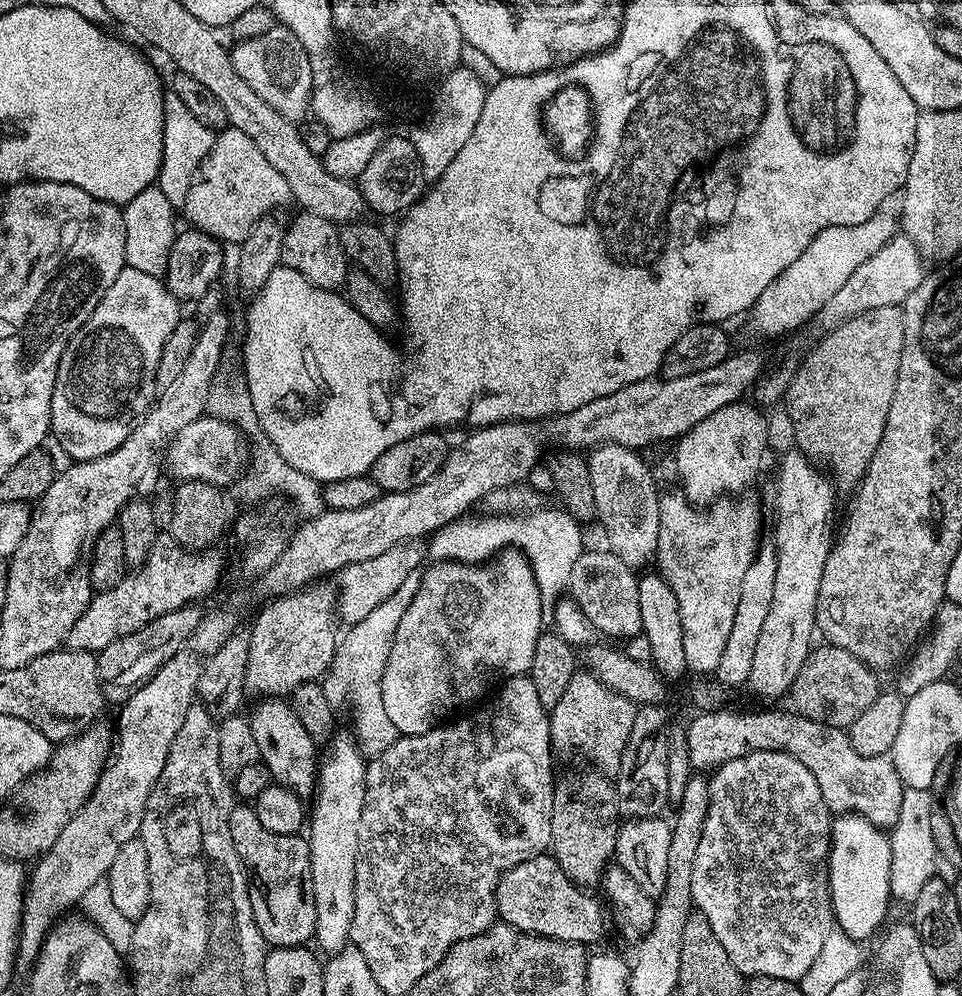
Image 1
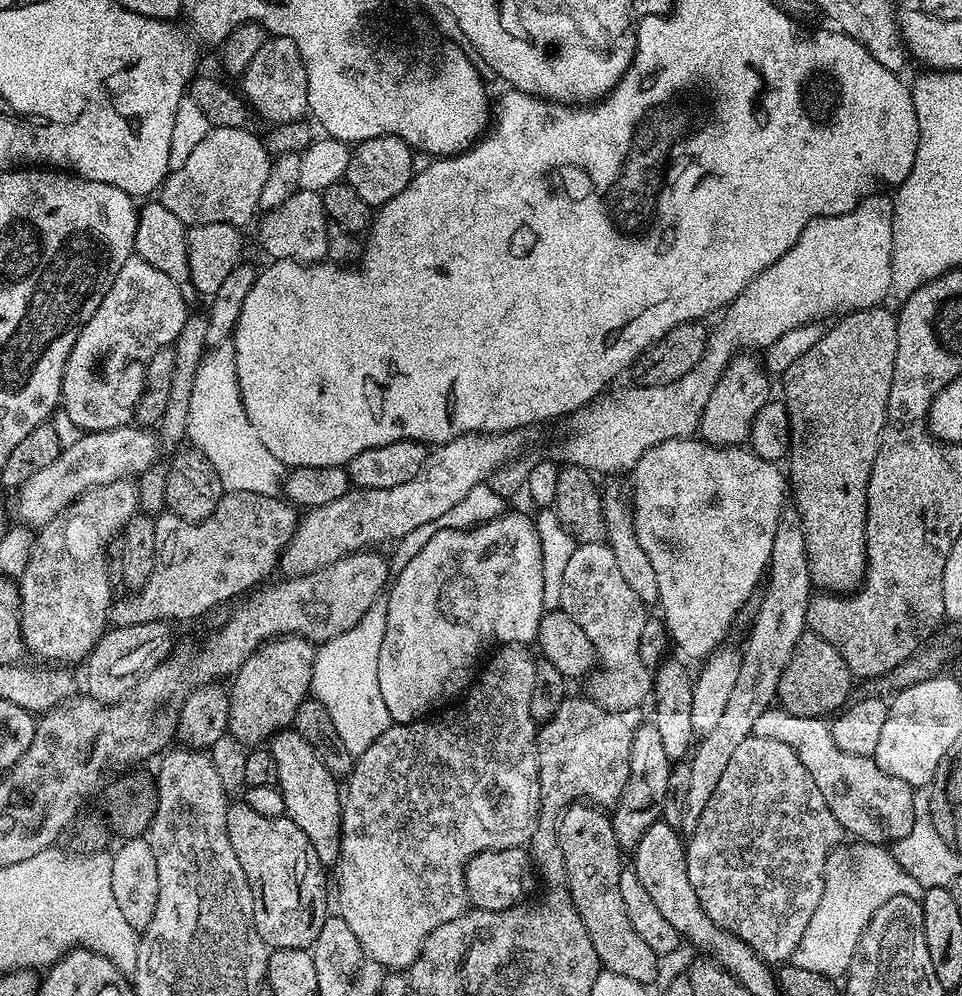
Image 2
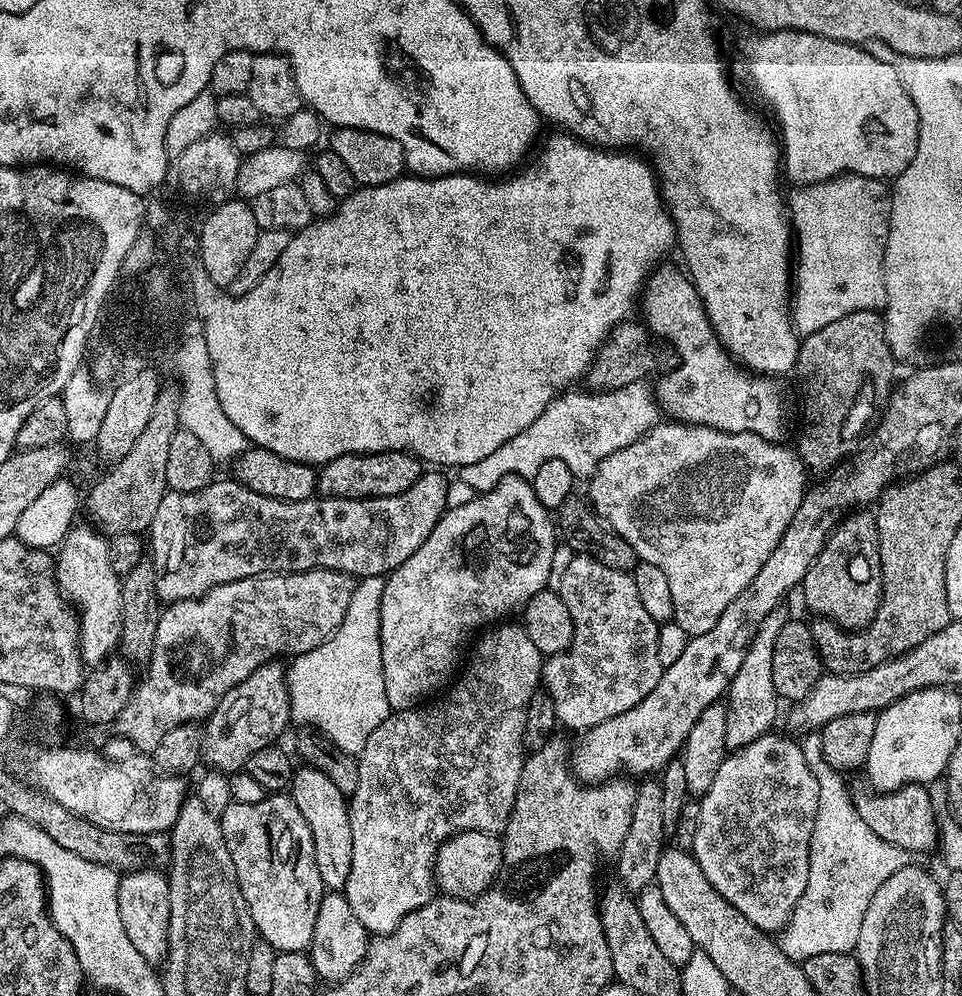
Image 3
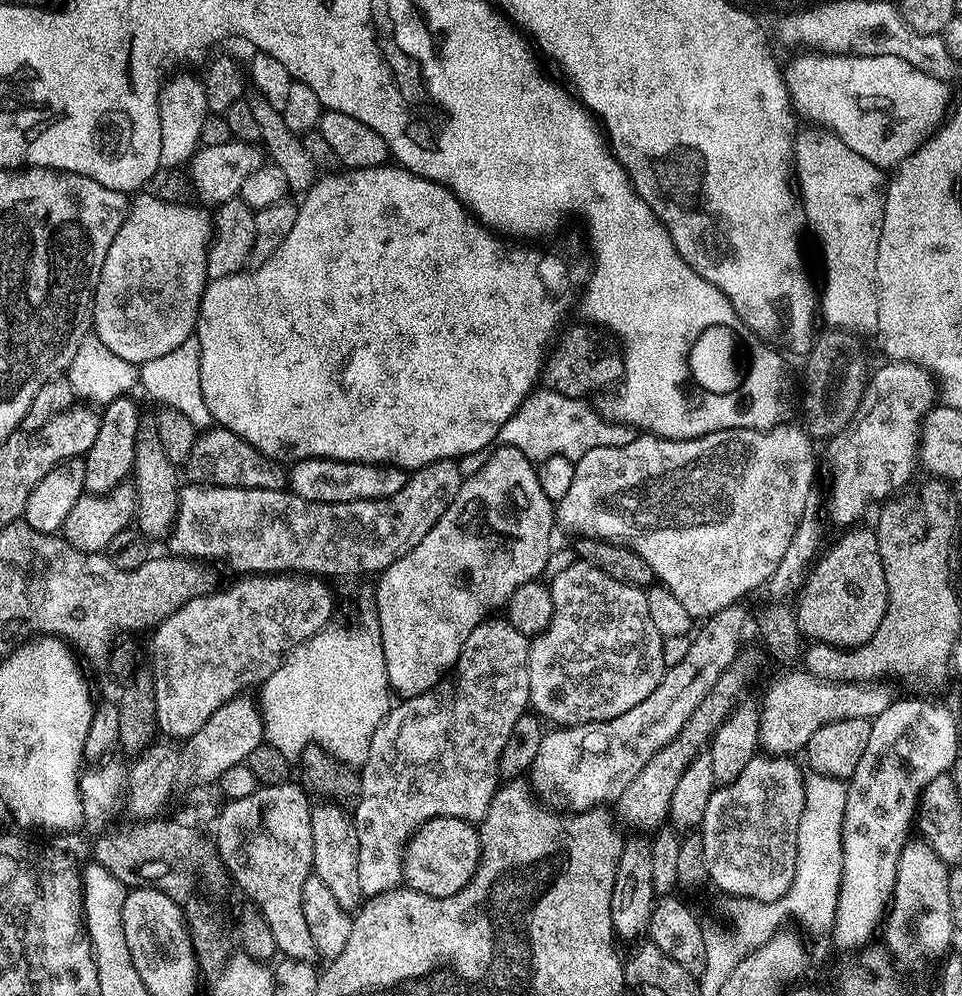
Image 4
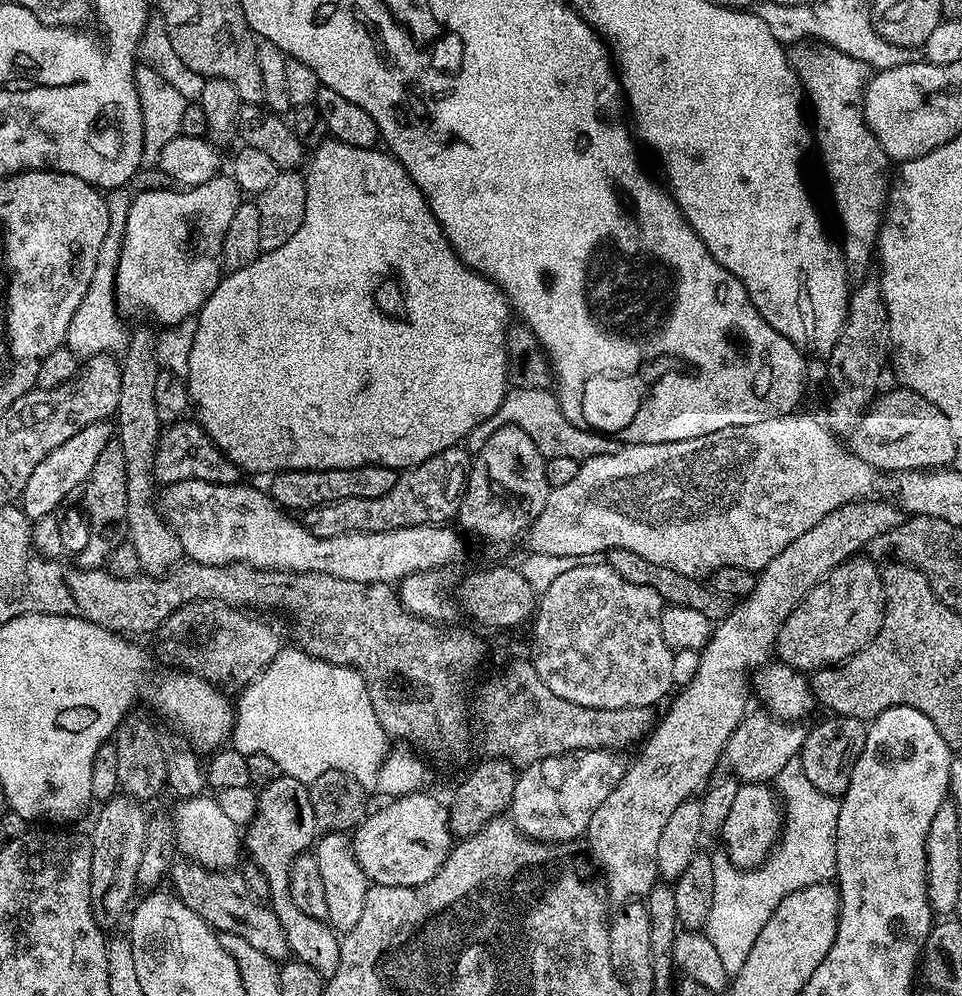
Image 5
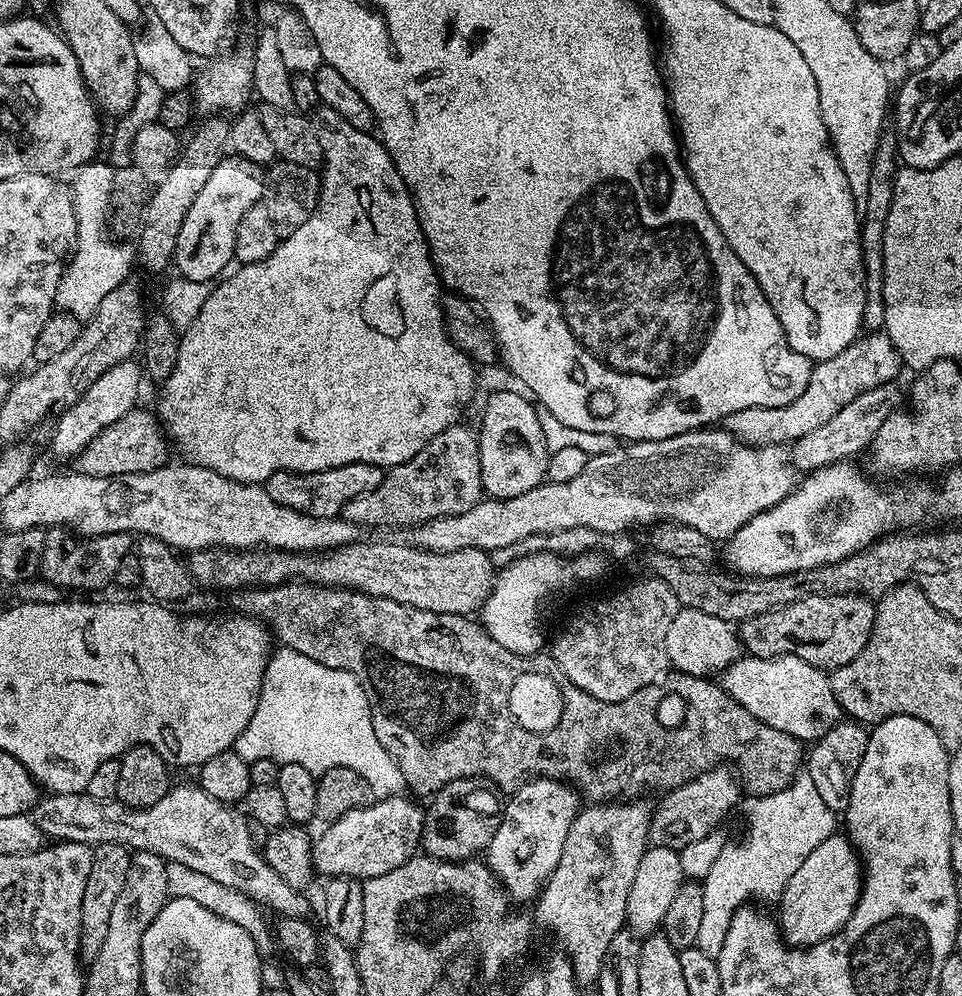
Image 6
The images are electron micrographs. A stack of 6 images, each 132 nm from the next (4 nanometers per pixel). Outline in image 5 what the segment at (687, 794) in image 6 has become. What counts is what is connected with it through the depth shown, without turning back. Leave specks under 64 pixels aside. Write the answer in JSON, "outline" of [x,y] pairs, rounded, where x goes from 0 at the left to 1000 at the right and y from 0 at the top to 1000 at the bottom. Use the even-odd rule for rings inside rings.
{"outline":[[[779,714],[765,731],[765,736],[755,745],[751,760],[752,766],[754,768],[757,766],[765,774],[763,779],[766,784],[806,784],[813,769],[817,769],[817,765],[821,765],[821,761],[831,759],[832,750],[836,747],[837,734],[835,726],[811,722],[800,714]]]}

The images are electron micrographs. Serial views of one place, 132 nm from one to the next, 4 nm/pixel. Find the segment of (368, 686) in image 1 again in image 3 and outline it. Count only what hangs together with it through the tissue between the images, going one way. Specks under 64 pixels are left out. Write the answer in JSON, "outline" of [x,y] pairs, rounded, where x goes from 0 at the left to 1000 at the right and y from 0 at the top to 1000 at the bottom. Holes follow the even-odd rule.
{"outline":[[[359,624],[351,629],[349,636],[339,645],[335,645],[335,649],[326,649],[326,653],[307,660],[298,668],[297,678],[304,723],[307,726],[321,727],[321,732],[341,739],[360,757],[373,760],[385,737],[389,737],[389,733],[397,729],[397,725],[405,717],[405,712],[401,701],[401,681],[397,673],[397,645],[394,634],[387,633],[375,647],[373,637],[365,635],[365,626]]]}

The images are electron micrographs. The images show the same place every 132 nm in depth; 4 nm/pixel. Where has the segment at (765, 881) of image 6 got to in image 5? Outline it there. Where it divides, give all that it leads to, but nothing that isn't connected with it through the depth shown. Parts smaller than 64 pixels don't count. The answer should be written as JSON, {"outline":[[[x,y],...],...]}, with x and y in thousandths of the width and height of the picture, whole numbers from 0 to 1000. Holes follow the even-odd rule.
{"outline":[[[831,759],[821,761],[807,778],[805,794],[813,808],[811,842],[797,863],[788,871],[767,871],[756,858],[740,859],[742,865],[742,906],[734,938],[742,946],[758,978],[771,974],[780,950],[788,946],[792,930],[800,926],[800,918],[825,894],[864,885],[869,879],[869,830],[873,803],[854,797],[838,781]]]}

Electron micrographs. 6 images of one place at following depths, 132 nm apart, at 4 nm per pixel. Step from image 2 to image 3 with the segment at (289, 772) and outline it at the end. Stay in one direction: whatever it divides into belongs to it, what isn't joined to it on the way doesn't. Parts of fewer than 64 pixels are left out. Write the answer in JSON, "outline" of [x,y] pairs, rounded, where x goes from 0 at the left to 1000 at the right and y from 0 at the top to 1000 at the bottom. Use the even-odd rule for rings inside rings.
{"outline":[[[323,769],[309,770],[304,776],[301,798],[306,809],[314,813],[318,829],[326,841],[326,861],[331,865],[331,878],[335,878],[338,893],[356,894],[360,882],[364,882],[364,861],[368,841],[364,841],[364,817],[362,816],[363,800],[339,777]]]}

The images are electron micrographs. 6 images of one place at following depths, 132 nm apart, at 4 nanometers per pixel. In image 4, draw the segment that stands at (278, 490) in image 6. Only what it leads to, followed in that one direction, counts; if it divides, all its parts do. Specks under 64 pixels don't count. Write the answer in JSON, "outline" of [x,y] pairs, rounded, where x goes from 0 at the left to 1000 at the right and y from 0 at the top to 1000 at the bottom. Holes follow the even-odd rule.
{"outline":[[[335,460],[307,463],[297,474],[298,489],[310,500],[318,500],[322,504],[368,504],[405,500],[405,496],[414,496],[414,492],[422,488],[424,480],[425,475],[421,471],[412,470],[409,466],[377,466],[367,462],[336,462]]]}

